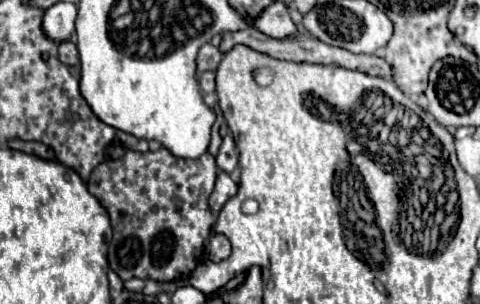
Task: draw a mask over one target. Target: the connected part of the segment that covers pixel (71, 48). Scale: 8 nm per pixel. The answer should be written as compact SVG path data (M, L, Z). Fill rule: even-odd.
M72 41L58 43L58 59L66 65L78 65L78 49Z

